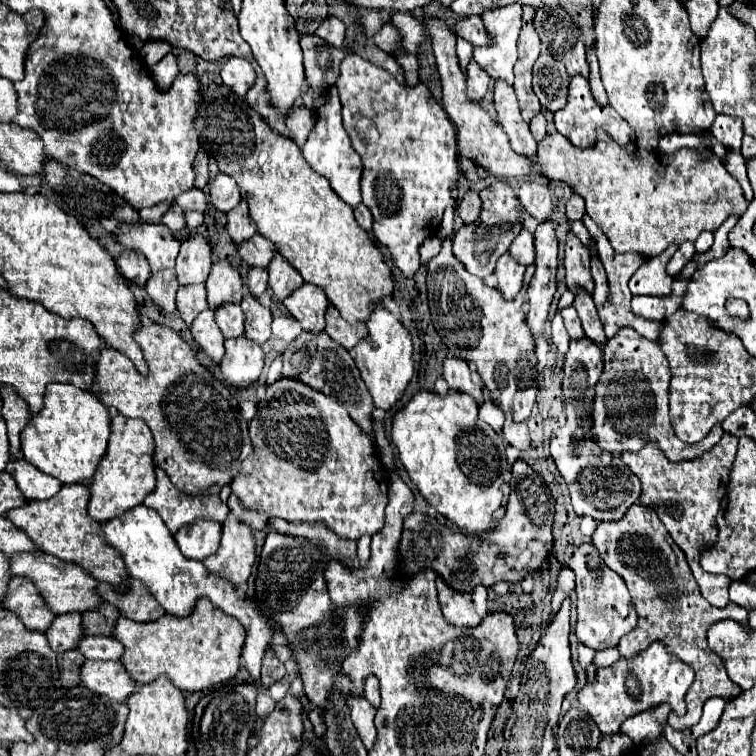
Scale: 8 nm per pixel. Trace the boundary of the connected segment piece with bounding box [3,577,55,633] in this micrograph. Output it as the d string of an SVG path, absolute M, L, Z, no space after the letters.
M27 577L11 579L9 595L5 597L3 607L17 613L17 617L31 631L45 633L55 619L55 613L51 613L51 609L47 607L43 595L39 593L39 587Z

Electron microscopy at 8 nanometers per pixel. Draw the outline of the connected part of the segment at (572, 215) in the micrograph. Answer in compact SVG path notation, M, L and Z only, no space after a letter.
M573 193L571 199L567 201L567 219L569 221L577 221L583 215L585 215L585 203L583 203L583 199L579 195Z

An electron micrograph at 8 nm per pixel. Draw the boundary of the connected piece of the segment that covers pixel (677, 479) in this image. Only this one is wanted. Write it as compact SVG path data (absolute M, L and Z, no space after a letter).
M725 433L723 439L703 457L681 463L671 463L665 457L665 453L657 449L655 443L647 443L637 453L623 453L623 463L641 479L643 485L641 503L647 505L647 499L653 503L653 509L661 517L661 523L665 525L667 533L687 555L689 567L701 589L701 595L713 607L721 607L721 609L727 607L729 603L727 591L731 581L729 577L713 577L711 573L705 573L701 565L697 565L697 557L701 557L701 549L705 549L705 545L713 543L713 537L717 537L715 517L719 513L719 505L725 495L725 485L727 485L729 469L733 465L733 457L737 453L737 443L739 439L735 435Z

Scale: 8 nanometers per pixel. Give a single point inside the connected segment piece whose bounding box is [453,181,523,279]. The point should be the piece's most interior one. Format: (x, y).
(478, 247)

